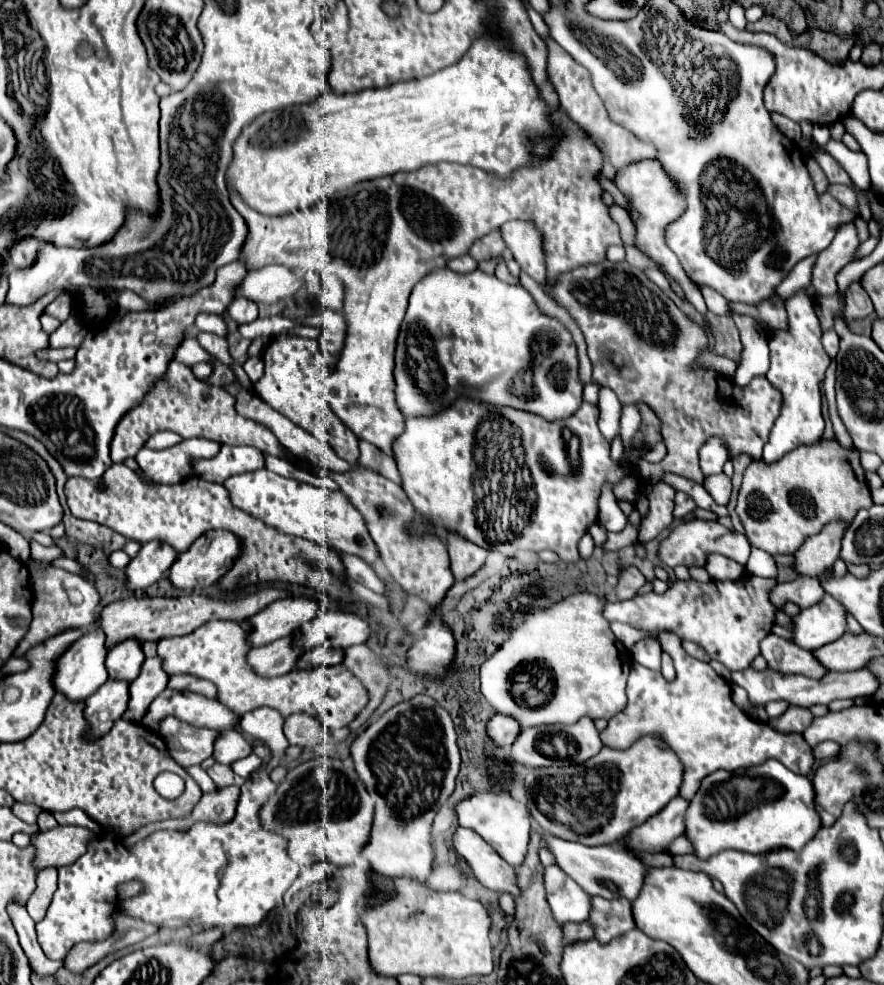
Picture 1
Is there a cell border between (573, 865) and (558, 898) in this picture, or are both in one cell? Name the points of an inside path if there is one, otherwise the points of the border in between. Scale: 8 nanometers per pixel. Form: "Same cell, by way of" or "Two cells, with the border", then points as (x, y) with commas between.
Two cells, with the border (556, 864), (592, 897)

